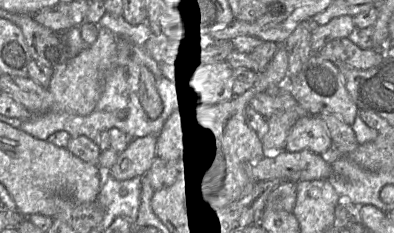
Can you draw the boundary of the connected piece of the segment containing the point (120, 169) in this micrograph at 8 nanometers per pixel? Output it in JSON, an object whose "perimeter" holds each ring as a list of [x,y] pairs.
{"perimeter":[[[151,135],[130,140],[127,147],[118,153],[115,162],[105,171],[121,179],[145,174],[154,159],[155,141],[156,136]]]}

